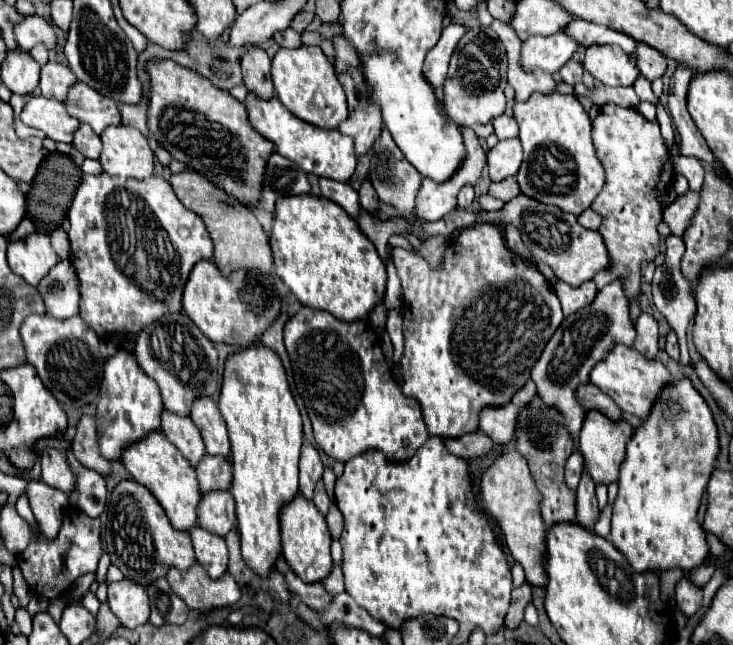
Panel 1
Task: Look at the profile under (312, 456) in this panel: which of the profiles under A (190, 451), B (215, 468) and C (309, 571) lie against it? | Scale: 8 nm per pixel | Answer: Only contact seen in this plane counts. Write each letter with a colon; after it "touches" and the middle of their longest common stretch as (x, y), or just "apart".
A: apart
B: apart
C: touches (305, 497)

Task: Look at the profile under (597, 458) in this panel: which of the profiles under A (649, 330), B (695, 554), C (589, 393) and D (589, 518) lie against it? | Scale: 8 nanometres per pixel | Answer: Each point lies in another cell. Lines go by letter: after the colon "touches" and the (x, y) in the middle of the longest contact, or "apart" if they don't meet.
A: apart
B: touches (624, 456)
C: touches (605, 415)
D: touches (589, 474)

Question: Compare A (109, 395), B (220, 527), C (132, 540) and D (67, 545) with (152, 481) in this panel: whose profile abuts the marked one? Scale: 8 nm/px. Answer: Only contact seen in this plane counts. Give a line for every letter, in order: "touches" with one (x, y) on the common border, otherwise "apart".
A: touches (138, 441)
B: touches (197, 509)
C: touches (160, 505)
D: apart

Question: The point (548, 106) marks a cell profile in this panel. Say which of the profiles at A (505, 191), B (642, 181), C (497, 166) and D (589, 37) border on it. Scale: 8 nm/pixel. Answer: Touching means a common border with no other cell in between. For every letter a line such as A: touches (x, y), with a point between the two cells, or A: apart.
A: touches (518, 185)
B: touches (600, 163)
C: touches (522, 155)
D: apart

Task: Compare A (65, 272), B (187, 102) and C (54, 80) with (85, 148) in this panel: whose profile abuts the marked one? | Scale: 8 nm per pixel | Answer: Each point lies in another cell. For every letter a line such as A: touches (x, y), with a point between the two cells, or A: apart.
A: apart
B: apart
C: apart

